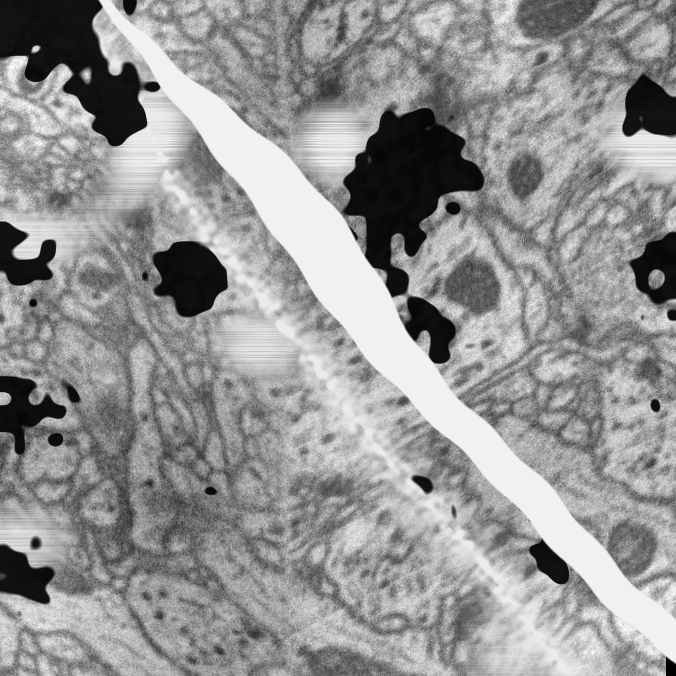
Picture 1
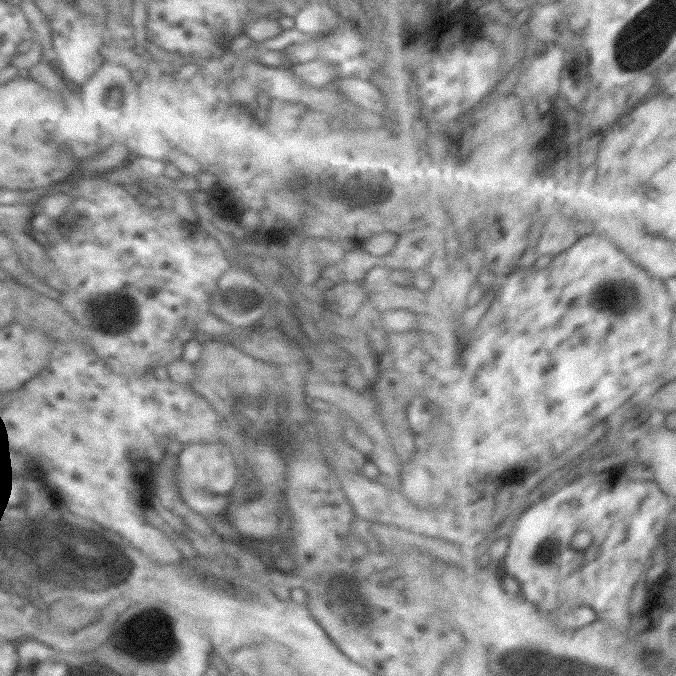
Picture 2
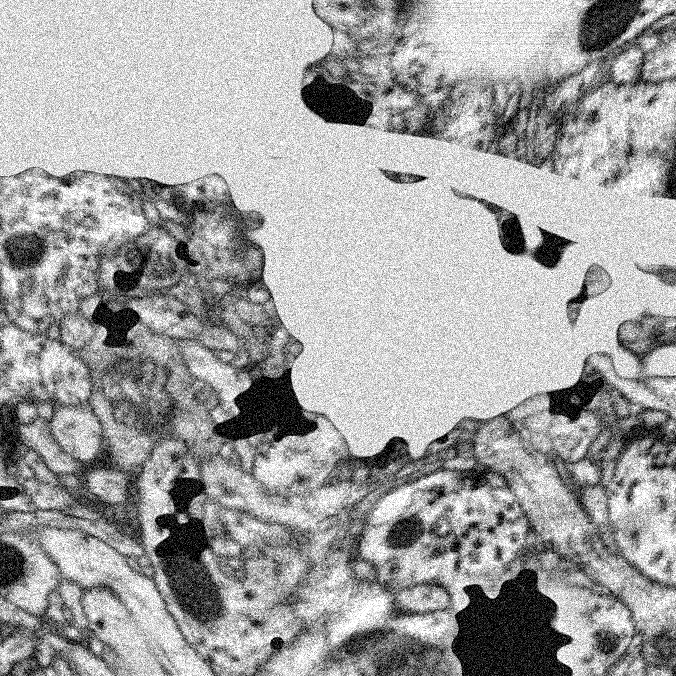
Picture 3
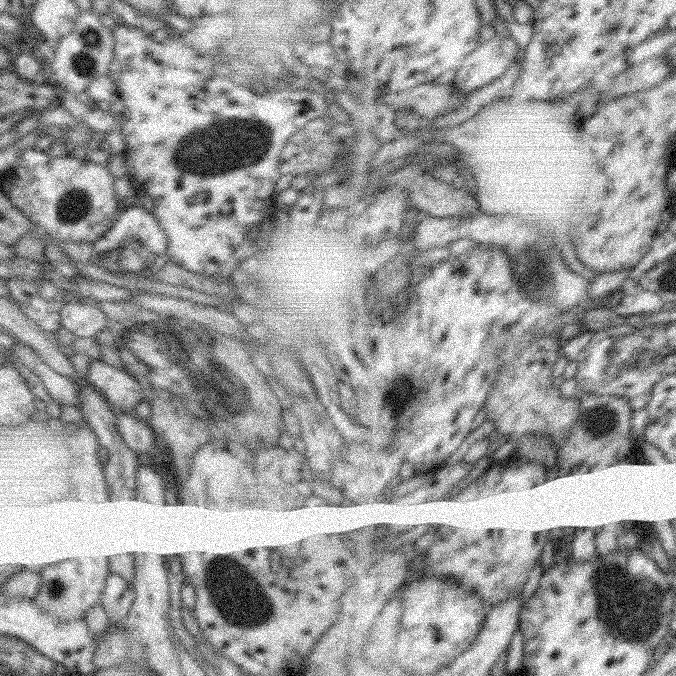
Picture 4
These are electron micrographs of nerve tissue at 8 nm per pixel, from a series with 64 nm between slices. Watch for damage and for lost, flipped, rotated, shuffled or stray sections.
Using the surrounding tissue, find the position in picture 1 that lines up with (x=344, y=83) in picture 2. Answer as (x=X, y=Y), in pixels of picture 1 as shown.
(x=228, y=29)

